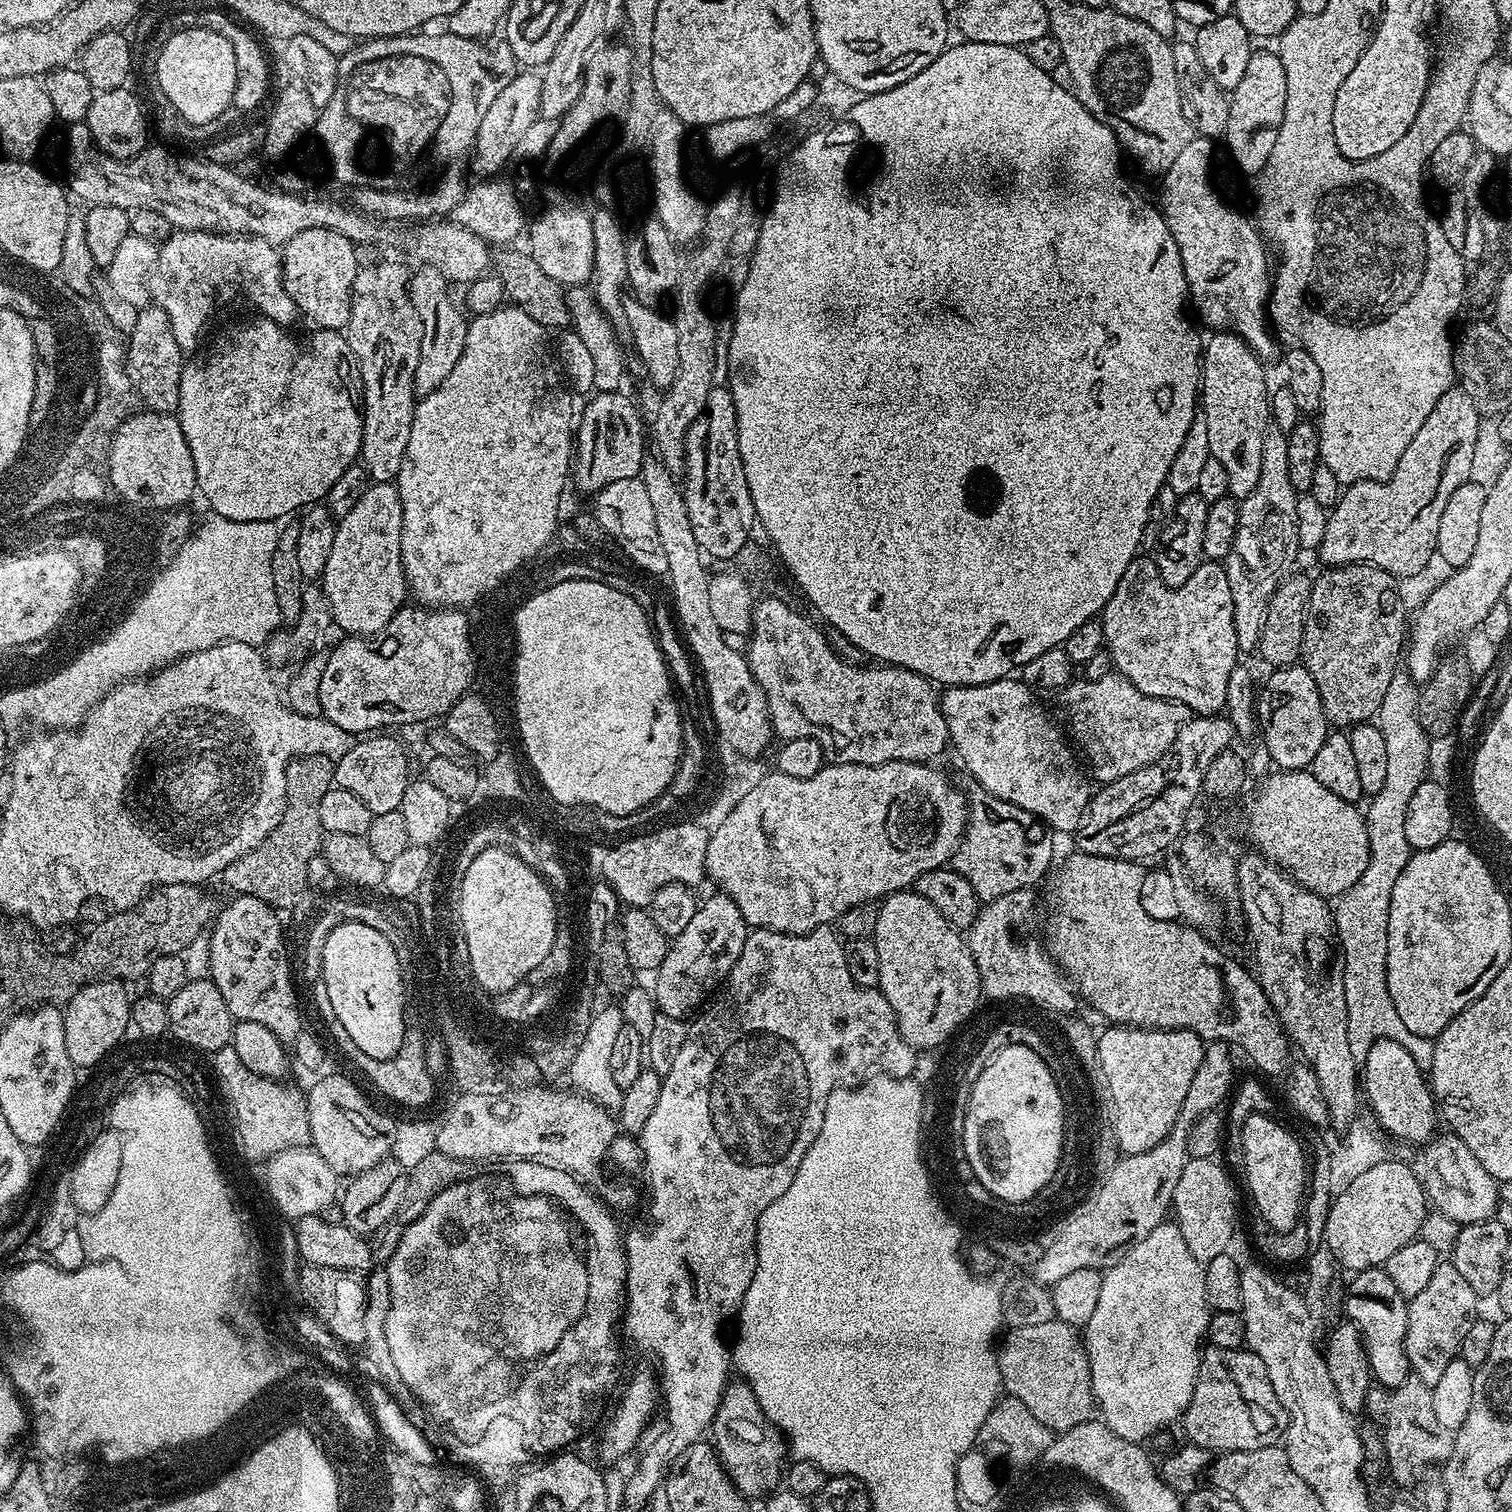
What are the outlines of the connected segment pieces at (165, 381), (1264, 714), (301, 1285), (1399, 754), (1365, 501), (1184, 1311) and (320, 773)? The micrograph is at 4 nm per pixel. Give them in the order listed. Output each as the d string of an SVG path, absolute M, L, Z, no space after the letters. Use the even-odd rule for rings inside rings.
M155 302L149 303L149 308L141 307L134 330L127 333L124 366L135 383L141 405L145 409L165 414L175 413L178 406L180 375L185 363L185 353L181 352L178 346L178 338L174 338L174 330L170 318L166 318L166 310L159 308Z
M1289 666L1287 668L1278 668L1269 671L1268 681L1258 692L1256 701L1256 714L1258 717L1258 728L1264 732L1264 744L1268 747L1268 756L1276 763L1275 767L1280 770L1304 770L1314 762L1314 754L1326 742L1330 731L1330 725L1324 707L1322 698L1318 694L1318 686L1314 686L1314 678L1302 666Z
M304 1264L301 1269L296 1288L300 1291L300 1300L306 1306L304 1308L316 1319L321 1320L336 1335L341 1345L363 1345L370 1329L370 1305L365 1277L350 1270L334 1270L332 1266Z
M1398 674L1382 698L1378 713L1378 727L1382 738L1386 738L1386 783L1382 790L1367 801L1366 823L1370 838L1370 860L1362 878L1350 886L1338 897L1334 904L1334 932L1338 937L1338 948L1344 951L1344 989L1346 990L1346 1014L1350 1030L1350 1054L1357 1062L1362 1062L1379 1040L1398 1042L1414 1058L1422 1070L1431 1069L1434 1043L1429 1037L1415 1036L1402 1026L1398 1010L1390 998L1386 982L1386 938L1388 937L1388 919L1390 918L1390 894L1394 894L1394 882L1398 874L1406 870L1406 862L1414 849L1406 842L1406 806L1410 806L1410 797L1414 790L1426 778L1429 771L1429 755L1424 748L1424 738L1411 717L1413 701L1412 680L1404 674Z
M1447 388L1442 398L1438 398L1434 410L1430 410L1430 418L1422 422L1418 434L1414 434L1414 439L1410 446L1406 446L1402 458L1398 458L1398 466L1390 479L1360 480L1341 493L1339 502L1329 513L1325 537L1318 549L1318 555L1325 560L1323 563L1328 566L1373 564L1397 578L1418 575L1436 556L1438 522L1442 522L1442 514L1446 511L1446 502L1450 502L1450 494L1454 494L1458 486L1470 481L1475 443L1482 429L1480 419L1482 413L1467 388Z
M1165 1222L1154 1226L1154 1230L1150 1230L1150 1234L1146 1234L1142 1238L1139 1248L1130 1250L1114 1267L1103 1273L1102 1291L1098 1293L1098 1306L1094 1306L1094 1314L1090 1314L1088 1323L1083 1325L1082 1339L1084 1349L1088 1351L1092 1392L1096 1395L1096 1408L1112 1432L1118 1434L1119 1437L1126 1438L1127 1441L1141 1443L1156 1430L1174 1423L1175 1420L1177 1423L1183 1417L1184 1411L1190 1406L1190 1398L1194 1394L1194 1382L1200 1369L1200 1357L1202 1355L1200 1340L1202 1344L1208 1330L1209 1315L1210 1309L1206 1298L1206 1286L1204 1285L1204 1265L1194 1258L1194 1254L1190 1254L1190 1246L1186 1246L1186 1238L1182 1238L1182 1230L1175 1222Z
M298 756L286 766L286 798L288 805L282 822L254 850L242 854L222 873L229 893L253 896L277 909L281 904L292 904L300 884L304 884L304 864L314 864L326 835L318 818L318 806L326 790L334 786L334 764L326 756Z

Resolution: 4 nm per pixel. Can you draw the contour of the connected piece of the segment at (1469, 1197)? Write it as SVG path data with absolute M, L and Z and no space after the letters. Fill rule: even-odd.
M1451 1130L1442 1132L1433 1135L1432 1139L1419 1149L1418 1175L1427 1203L1459 1226L1493 1219L1498 1205L1498 1181L1486 1174L1482 1162L1478 1162L1474 1154L1470 1154L1470 1149L1466 1147L1466 1142L1462 1142L1462 1138L1455 1136Z

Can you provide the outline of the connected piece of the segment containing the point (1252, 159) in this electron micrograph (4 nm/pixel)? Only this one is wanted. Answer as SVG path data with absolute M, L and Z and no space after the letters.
M1253 51L1250 62L1246 62L1246 71L1242 74L1242 82L1238 82L1236 88L1231 89L1230 118L1226 122L1222 140L1227 149L1235 149L1236 159L1240 160L1243 168L1248 171L1256 171L1263 168L1274 150L1274 142L1278 142L1278 130L1282 126L1282 114L1286 110L1286 76L1282 70L1282 62L1275 51Z

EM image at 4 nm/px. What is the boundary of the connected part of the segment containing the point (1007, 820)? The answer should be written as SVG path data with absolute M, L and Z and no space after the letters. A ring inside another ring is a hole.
M975 782L969 785L966 788L968 825L951 858L951 868L974 886L974 894L981 902L1002 898L1002 894L1014 894L1014 890L1032 888L1040 879L1041 883L1053 867L1052 844L1028 837L1028 823L1033 823L1034 818L1010 802L994 798L982 785Z

